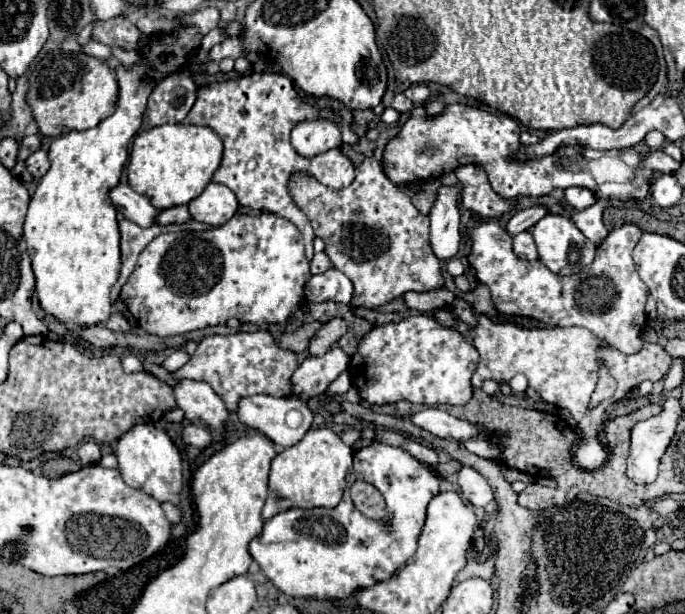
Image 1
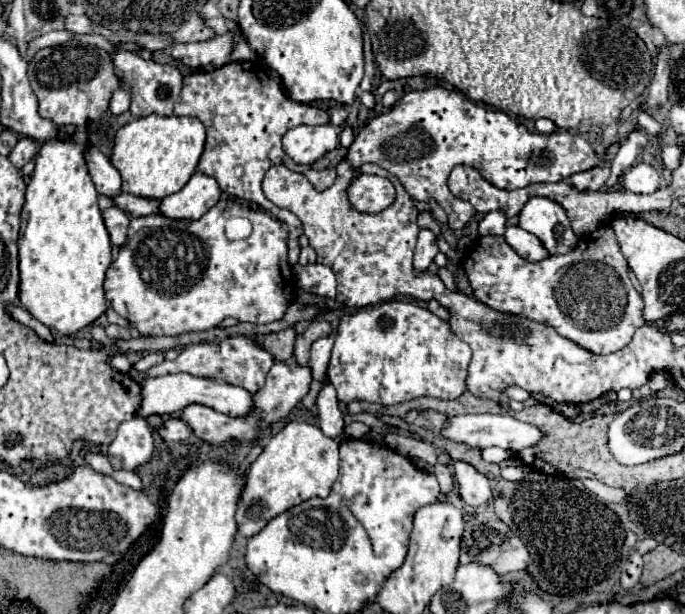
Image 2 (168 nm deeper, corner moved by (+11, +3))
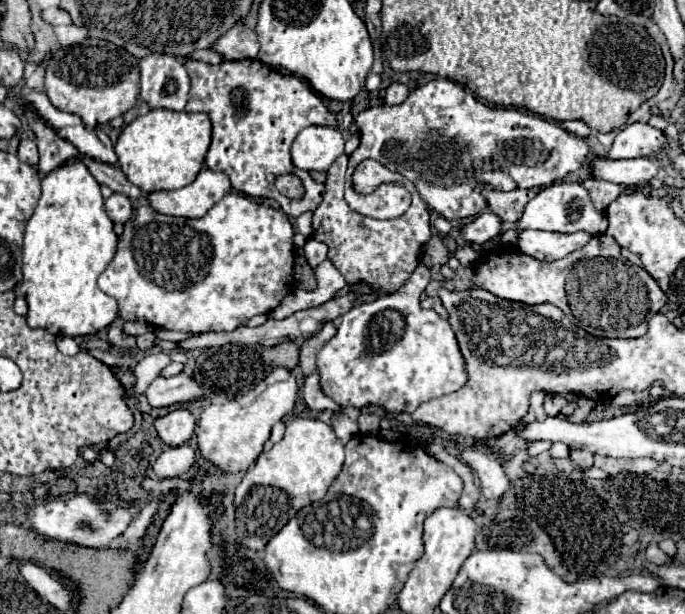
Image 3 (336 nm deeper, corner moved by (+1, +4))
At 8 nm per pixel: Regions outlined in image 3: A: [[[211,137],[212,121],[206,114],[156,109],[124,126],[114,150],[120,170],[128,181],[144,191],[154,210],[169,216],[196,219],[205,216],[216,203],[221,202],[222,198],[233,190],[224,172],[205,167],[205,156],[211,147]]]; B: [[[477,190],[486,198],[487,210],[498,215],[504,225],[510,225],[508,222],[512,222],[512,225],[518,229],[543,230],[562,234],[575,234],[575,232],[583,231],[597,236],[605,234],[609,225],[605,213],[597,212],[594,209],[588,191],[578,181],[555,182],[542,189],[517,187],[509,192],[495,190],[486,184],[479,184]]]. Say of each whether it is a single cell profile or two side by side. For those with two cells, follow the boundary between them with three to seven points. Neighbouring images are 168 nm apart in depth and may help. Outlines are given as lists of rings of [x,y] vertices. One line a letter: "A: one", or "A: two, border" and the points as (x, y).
A: two, border (204, 167), (186, 185), (177, 189), (153, 191), (148, 196)
B: two, border (539, 189), (527, 202), (515, 225)

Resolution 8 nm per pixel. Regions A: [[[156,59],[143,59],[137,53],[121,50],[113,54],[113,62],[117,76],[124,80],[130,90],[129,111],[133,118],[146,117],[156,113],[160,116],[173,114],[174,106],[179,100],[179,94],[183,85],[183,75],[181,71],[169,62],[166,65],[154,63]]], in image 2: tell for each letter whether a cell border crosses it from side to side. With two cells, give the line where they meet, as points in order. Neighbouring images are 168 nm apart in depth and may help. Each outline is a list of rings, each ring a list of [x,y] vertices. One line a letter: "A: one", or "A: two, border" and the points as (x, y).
A: one

